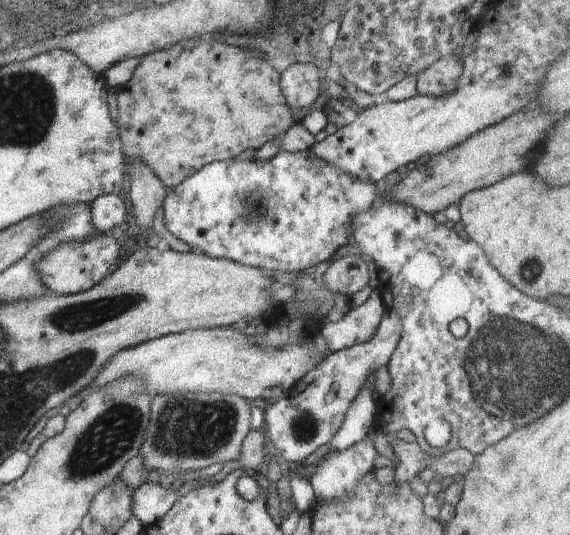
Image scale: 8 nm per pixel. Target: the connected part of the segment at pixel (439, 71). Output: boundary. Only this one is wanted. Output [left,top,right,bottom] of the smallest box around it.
[417,54,463,97]

